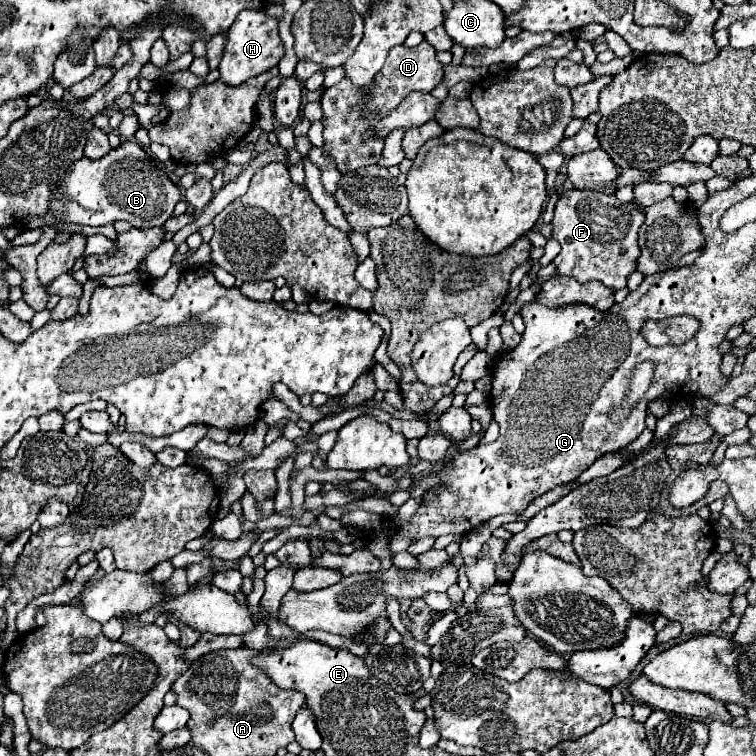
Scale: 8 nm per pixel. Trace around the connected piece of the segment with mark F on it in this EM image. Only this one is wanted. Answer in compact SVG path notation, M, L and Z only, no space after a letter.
M570 189L556 201L552 223L552 237L562 245L562 251L554 259L560 275L572 275L580 281L596 279L614 289L626 287L626 279L636 271L640 255L638 229L644 223L644 213L640 209L600 191Z

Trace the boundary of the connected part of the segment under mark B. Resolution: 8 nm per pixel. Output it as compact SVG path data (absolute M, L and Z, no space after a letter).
M124 141L102 159L78 159L70 173L60 181L50 211L68 223L108 225L116 219L128 221L138 229L160 227L172 217L176 203L182 199L182 189L170 181L166 171L134 141Z

